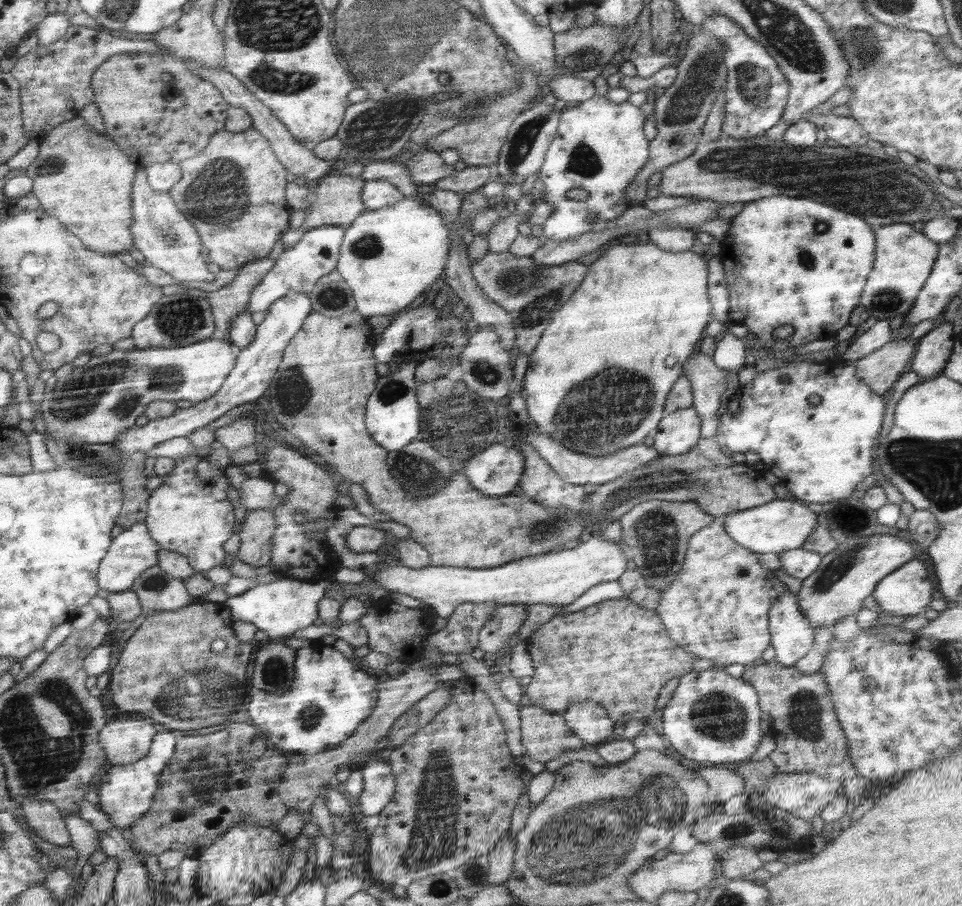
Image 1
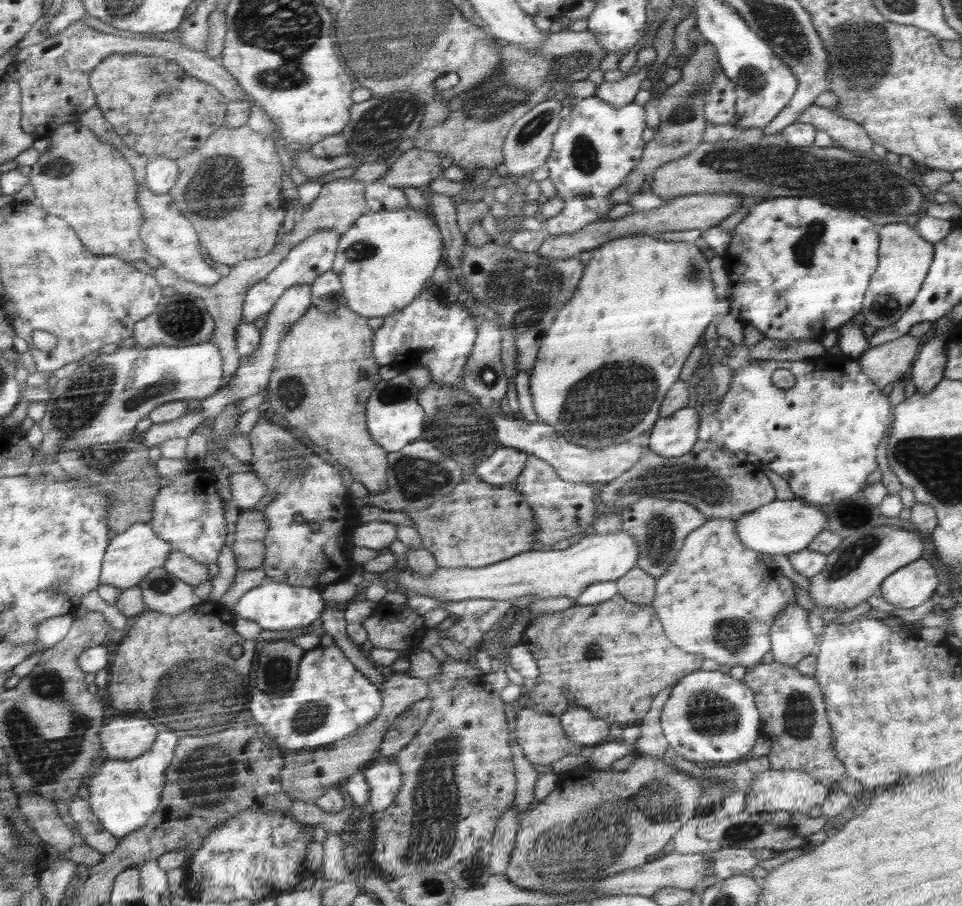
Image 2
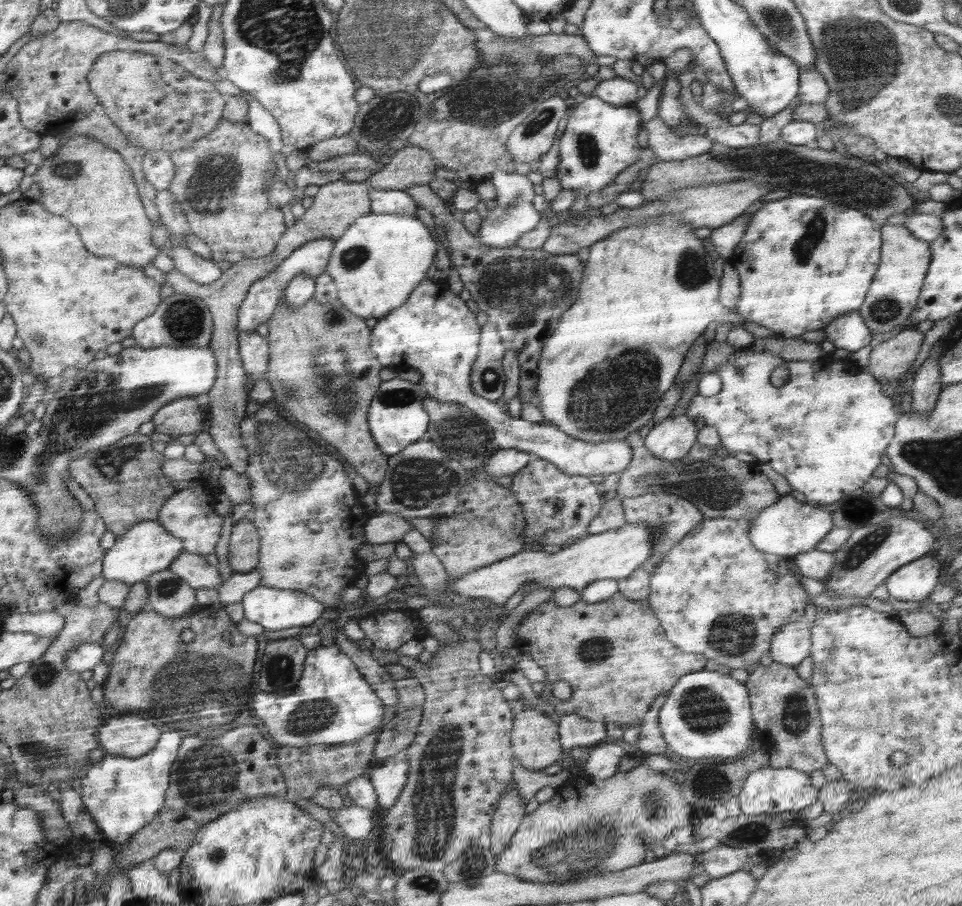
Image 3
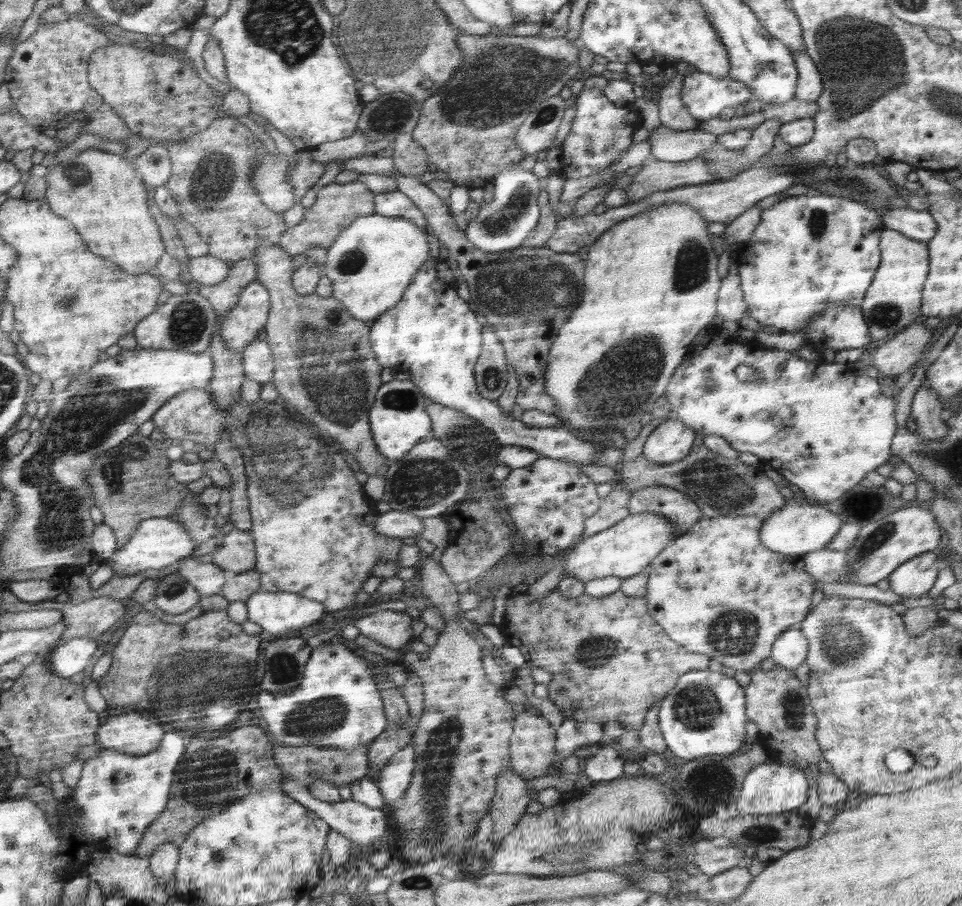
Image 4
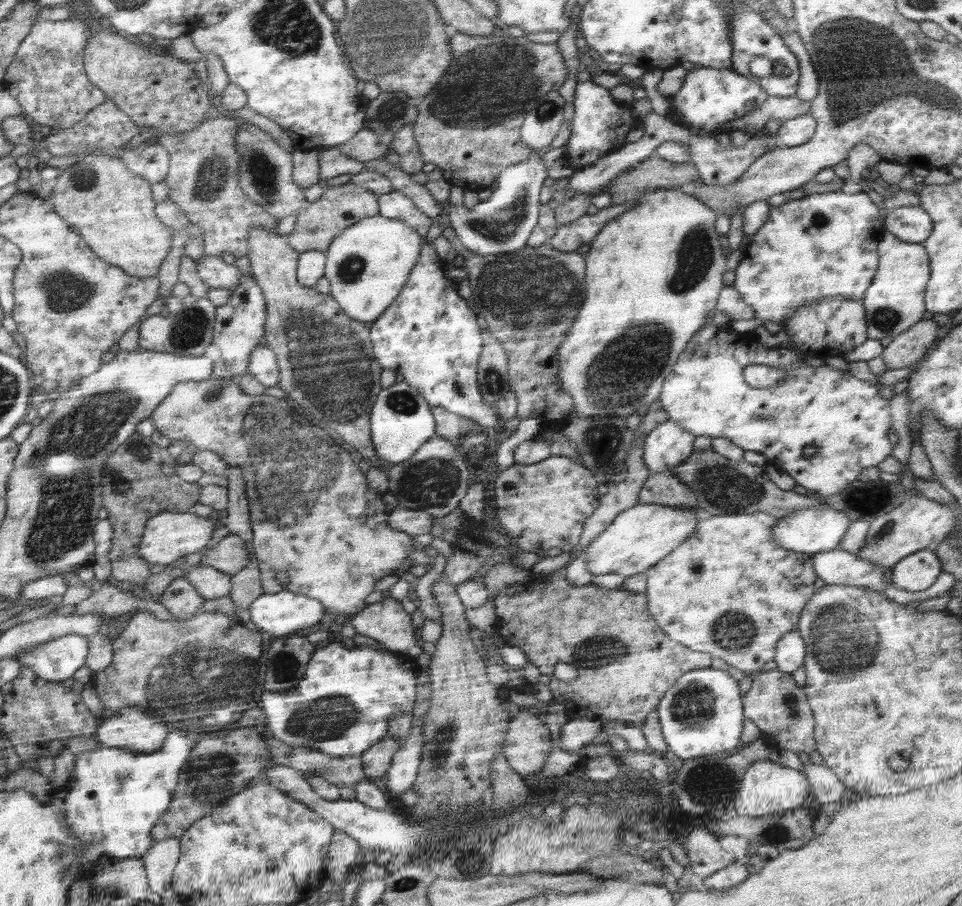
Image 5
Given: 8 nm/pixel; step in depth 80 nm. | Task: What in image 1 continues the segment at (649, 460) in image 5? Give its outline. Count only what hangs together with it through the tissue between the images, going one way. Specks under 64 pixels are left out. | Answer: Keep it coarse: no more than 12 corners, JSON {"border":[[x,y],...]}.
{"border":[[689,407],[664,414],[652,448],[661,456],[691,452],[702,419]]}

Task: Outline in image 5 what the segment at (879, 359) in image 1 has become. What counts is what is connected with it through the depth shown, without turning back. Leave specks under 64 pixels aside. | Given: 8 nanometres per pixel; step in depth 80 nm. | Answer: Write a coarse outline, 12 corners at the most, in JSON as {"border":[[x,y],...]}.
{"border":[[931,318],[886,341],[886,370],[914,364],[934,342]]}

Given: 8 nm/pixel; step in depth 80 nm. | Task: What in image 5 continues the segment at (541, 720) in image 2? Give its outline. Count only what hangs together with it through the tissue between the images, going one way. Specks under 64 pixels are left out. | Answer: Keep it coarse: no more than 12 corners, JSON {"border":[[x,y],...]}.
{"border":[[522,708],[503,753],[521,776],[543,770],[552,739],[538,713]]}

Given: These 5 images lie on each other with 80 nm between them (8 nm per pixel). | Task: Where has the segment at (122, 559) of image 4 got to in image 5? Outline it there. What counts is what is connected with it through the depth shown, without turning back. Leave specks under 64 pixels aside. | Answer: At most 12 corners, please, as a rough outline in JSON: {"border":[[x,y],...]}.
{"border":[[150,518],[139,556],[153,566],[203,552],[220,518]]}

